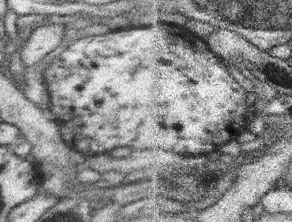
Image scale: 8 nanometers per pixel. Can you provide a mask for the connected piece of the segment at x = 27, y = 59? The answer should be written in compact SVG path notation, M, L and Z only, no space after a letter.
M53 23L53 26L33 30L20 52L23 66L35 65L60 46L65 40L66 29L66 26Z

